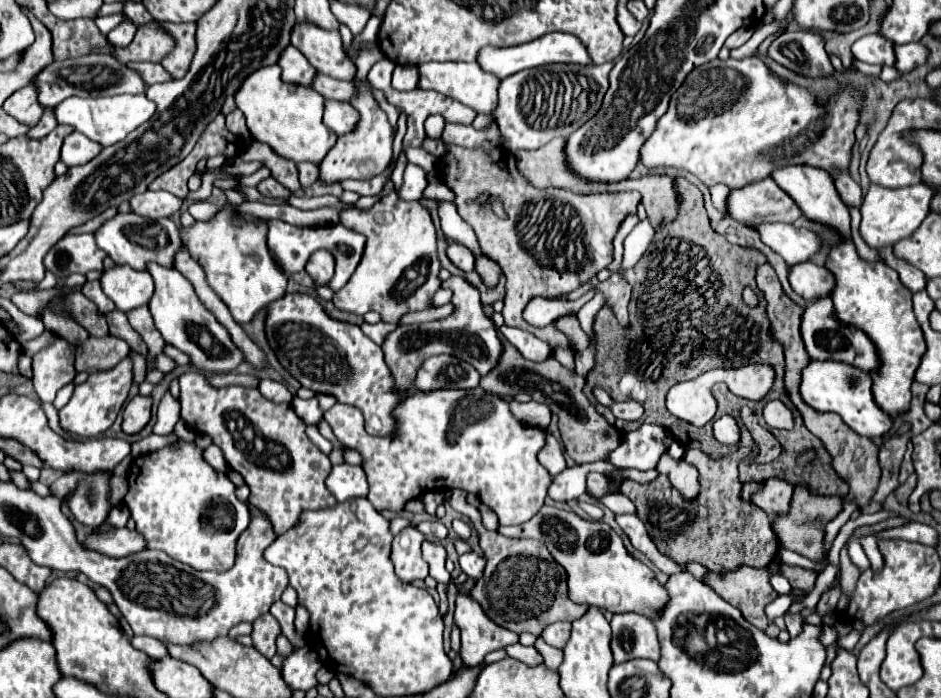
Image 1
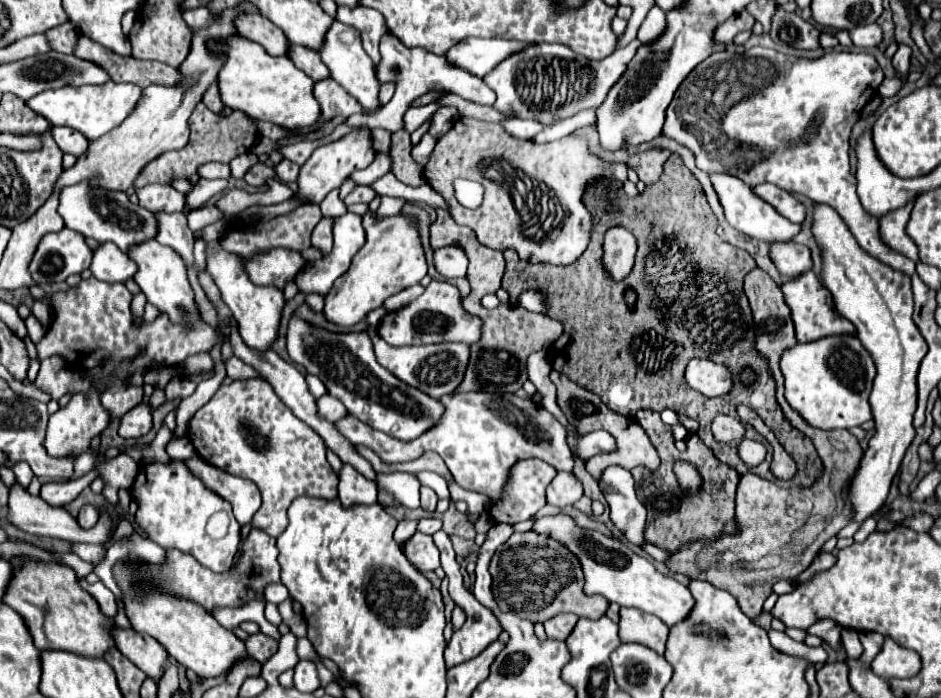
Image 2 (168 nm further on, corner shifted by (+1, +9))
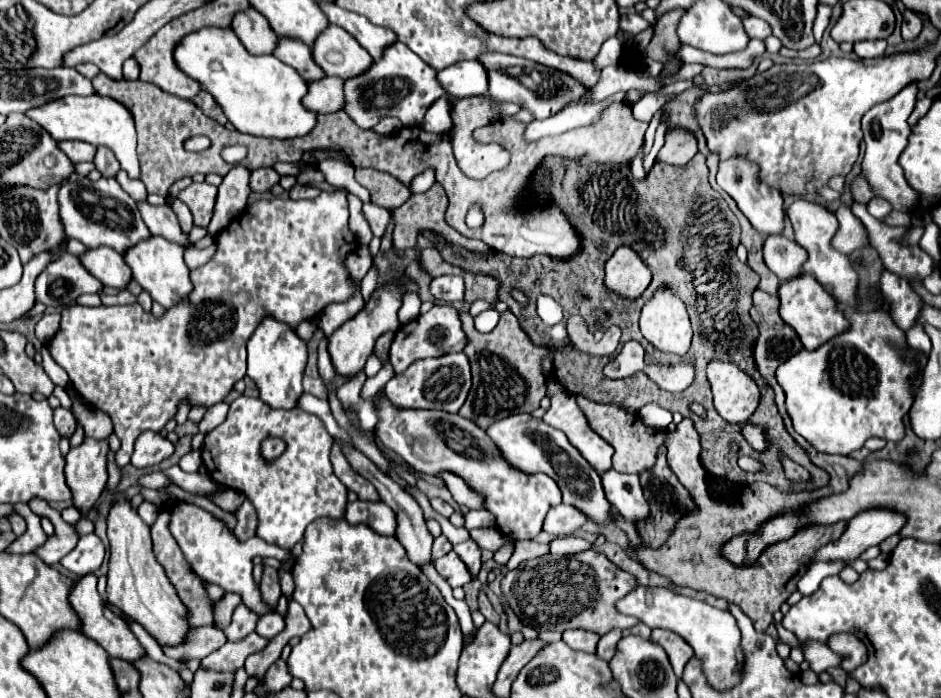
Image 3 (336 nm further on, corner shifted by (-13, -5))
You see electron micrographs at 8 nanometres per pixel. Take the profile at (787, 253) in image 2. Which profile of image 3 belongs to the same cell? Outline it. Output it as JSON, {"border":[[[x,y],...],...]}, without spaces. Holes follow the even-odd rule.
{"border":[[[768,235],[764,239],[764,263],[780,281],[800,275],[806,259],[808,255],[804,249],[784,235]]]}

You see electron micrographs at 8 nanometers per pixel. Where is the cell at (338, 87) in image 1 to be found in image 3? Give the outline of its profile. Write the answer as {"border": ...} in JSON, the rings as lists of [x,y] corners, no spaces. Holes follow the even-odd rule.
{"border":[[[278,37],[274,57],[284,61],[286,65],[294,67],[306,81],[316,81],[316,79],[324,77],[324,71],[312,61],[310,47],[306,43],[300,43],[300,39]]]}

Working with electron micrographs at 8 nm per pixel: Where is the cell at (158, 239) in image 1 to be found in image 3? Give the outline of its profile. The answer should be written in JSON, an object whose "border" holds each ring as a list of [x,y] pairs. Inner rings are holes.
{"border":[[[82,177],[78,181],[62,183],[58,191],[58,205],[64,233],[72,239],[78,239],[90,249],[98,245],[108,245],[118,253],[124,253],[126,249],[150,235],[140,217],[136,201],[112,177],[102,177],[100,181],[90,181],[88,177]]]}

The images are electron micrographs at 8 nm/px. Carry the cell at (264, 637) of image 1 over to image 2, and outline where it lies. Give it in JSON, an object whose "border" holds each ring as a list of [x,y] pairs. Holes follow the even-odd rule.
{"border":[[[256,633],[246,639],[246,651],[252,659],[264,663],[268,657],[272,657],[278,651],[278,641],[264,633]]]}

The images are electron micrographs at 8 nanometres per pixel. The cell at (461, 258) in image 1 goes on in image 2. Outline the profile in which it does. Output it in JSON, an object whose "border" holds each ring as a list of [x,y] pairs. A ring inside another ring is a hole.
{"border":[[[448,245],[448,247],[436,249],[434,251],[434,265],[436,265],[438,273],[446,279],[464,277],[466,269],[468,269],[466,253],[462,253],[462,249],[458,249],[458,245]]]}

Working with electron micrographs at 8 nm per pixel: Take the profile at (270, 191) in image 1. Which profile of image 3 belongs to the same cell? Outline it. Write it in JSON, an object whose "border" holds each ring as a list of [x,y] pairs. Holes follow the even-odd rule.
{"border":[[[254,169],[250,173],[250,189],[252,191],[268,191],[278,181],[280,181],[280,175],[274,169]]]}

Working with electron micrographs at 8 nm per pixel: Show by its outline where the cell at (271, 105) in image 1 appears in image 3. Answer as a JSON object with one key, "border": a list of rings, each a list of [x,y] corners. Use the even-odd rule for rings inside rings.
{"border":[[[202,27],[188,33],[178,41],[174,61],[180,71],[200,81],[200,87],[216,99],[228,121],[242,133],[294,139],[310,133],[316,125],[316,113],[302,105],[306,81],[274,55],[250,55],[228,27]]]}

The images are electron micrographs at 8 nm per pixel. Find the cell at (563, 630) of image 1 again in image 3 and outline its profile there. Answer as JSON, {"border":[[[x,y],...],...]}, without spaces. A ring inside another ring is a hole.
{"border":[[[570,629],[562,633],[562,641],[576,649],[576,651],[584,651],[584,653],[596,653],[596,643],[598,643],[600,635],[586,631],[586,629]]]}

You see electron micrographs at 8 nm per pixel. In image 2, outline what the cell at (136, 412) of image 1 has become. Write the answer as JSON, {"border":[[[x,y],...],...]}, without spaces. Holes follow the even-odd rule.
{"border":[[[142,403],[142,405],[136,405],[134,409],[130,409],[130,413],[126,413],[126,417],[122,417],[118,433],[124,439],[136,439],[136,437],[148,433],[150,427],[152,427],[152,407],[150,407],[150,403]]]}

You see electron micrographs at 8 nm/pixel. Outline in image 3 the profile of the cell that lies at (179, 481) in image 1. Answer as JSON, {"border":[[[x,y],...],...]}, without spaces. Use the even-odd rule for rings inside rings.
{"border":[[[180,503],[178,507],[172,507],[172,519],[170,519],[170,531],[176,537],[186,561],[192,565],[192,569],[206,581],[220,585],[224,591],[228,593],[236,593],[242,597],[242,603],[254,611],[256,615],[266,615],[272,609],[262,601],[260,589],[254,581],[252,575],[252,557],[254,555],[272,555],[272,549],[280,549],[280,547],[270,547],[264,545],[258,537],[252,537],[250,541],[240,543],[236,539],[234,533],[230,533],[226,529],[226,525],[216,519],[214,515],[210,515],[208,511],[188,505],[188,503]]]}

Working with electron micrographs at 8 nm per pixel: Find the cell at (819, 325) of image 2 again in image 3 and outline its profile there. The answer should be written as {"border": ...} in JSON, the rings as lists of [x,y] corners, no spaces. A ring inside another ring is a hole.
{"border":[[[800,273],[798,277],[782,281],[778,287],[778,297],[780,297],[780,315],[784,323],[788,323],[798,333],[804,349],[808,351],[820,347],[822,343],[826,343],[828,339],[836,337],[838,333],[850,327],[836,299],[832,299],[832,295],[820,283],[816,283],[816,279],[808,273]]]}

